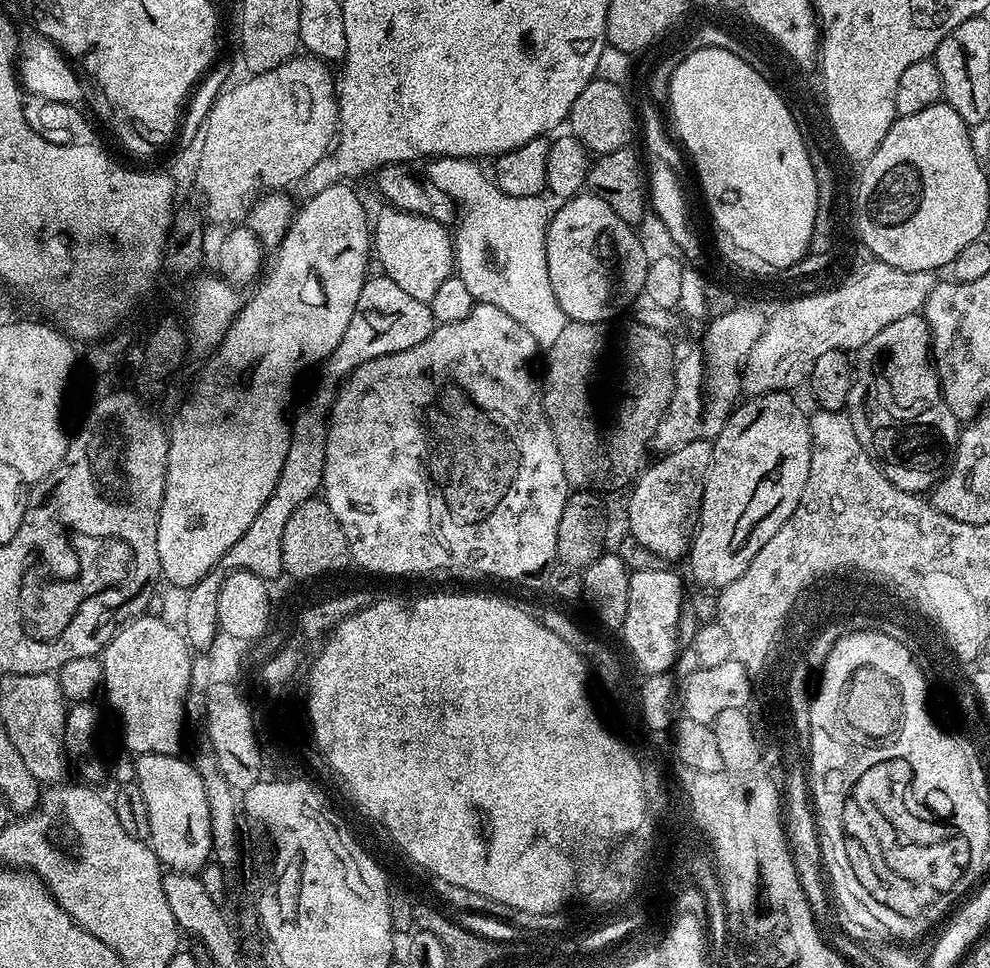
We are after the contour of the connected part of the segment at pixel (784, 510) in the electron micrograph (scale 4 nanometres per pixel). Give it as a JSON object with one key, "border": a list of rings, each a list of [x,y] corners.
{"border":[[[767,392],[737,403],[732,415],[724,423],[722,434],[712,441],[712,461],[704,476],[704,493],[700,499],[700,514],[696,530],[692,534],[692,546],[688,549],[686,564],[692,567],[697,585],[708,590],[730,586],[734,578],[742,578],[746,566],[782,530],[786,518],[794,514],[810,474],[812,436],[808,433],[809,417],[791,400],[788,392]]]}

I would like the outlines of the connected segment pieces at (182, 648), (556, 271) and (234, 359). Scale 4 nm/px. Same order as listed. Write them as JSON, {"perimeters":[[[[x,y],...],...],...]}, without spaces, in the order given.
{"perimeters":[[[[142,614],[121,627],[100,656],[103,666],[102,686],[111,706],[122,722],[122,736],[125,748],[133,755],[146,754],[177,755],[182,738],[184,700],[188,698],[191,680],[193,653],[191,645],[176,627],[170,626],[159,615]]],[[[577,194],[571,196],[568,200],[559,205],[560,209],[551,213],[548,229],[546,230],[546,270],[550,274],[550,286],[554,286],[554,298],[558,298],[558,306],[568,315],[569,320],[578,322],[608,322],[613,319],[612,316],[619,308],[624,308],[637,295],[638,297],[644,291],[646,282],[647,268],[649,266],[650,254],[644,249],[642,241],[636,237],[637,229],[624,221],[623,218],[611,208],[607,200],[600,194]]],[[[341,182],[332,184],[326,190],[318,194],[307,197],[303,201],[304,205],[295,209],[292,223],[289,224],[286,234],[275,245],[274,252],[276,257],[272,260],[272,265],[263,273],[262,279],[255,285],[256,293],[252,297],[247,297],[238,315],[232,319],[231,326],[226,330],[226,334],[220,339],[219,344],[215,345],[212,357],[204,364],[204,369],[200,372],[200,377],[196,380],[196,385],[192,388],[192,393],[180,404],[180,409],[176,412],[172,424],[170,420],[170,431],[168,434],[168,461],[166,462],[166,490],[162,494],[162,510],[158,514],[158,538],[156,539],[156,549],[160,559],[160,571],[163,579],[169,580],[172,584],[177,584],[181,590],[193,588],[199,580],[206,578],[219,565],[220,560],[246,534],[250,522],[262,510],[262,506],[274,494],[278,486],[278,478],[282,474],[282,466],[286,462],[286,454],[290,446],[290,424],[284,420],[284,407],[288,404],[288,399],[292,396],[292,383],[299,378],[300,372],[307,370],[311,364],[319,365],[327,360],[328,356],[342,342],[342,334],[346,334],[346,326],[350,326],[350,318],[354,314],[354,306],[358,306],[358,294],[362,294],[364,281],[370,275],[368,269],[369,258],[373,255],[373,229],[370,227],[370,216],[364,213],[364,204],[356,197],[355,187]]]]}

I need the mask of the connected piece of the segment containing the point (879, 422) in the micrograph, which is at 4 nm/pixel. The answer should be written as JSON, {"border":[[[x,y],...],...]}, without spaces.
{"border":[[[920,314],[898,318],[890,322],[886,330],[878,330],[878,334],[874,334],[874,338],[859,349],[857,356],[860,357],[855,357],[852,389],[846,409],[854,426],[854,434],[858,434],[858,442],[862,442],[886,478],[890,478],[894,486],[917,494],[935,488],[944,477],[952,462],[952,453],[956,450],[956,439],[962,427],[961,421],[954,418],[950,406],[946,406],[940,379],[936,377],[936,365],[932,362],[931,342],[932,330]]]}

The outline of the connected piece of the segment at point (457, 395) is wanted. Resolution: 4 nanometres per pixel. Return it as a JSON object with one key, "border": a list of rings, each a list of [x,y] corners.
{"border":[[[476,302],[462,322],[437,324],[426,339],[418,342],[418,346],[362,362],[345,378],[337,391],[336,401],[332,403],[332,411],[328,413],[322,498],[330,510],[334,510],[334,518],[338,518],[346,534],[353,565],[380,576],[416,576],[419,572],[436,572],[439,568],[465,568],[468,572],[493,576],[496,580],[524,580],[551,569],[557,563],[558,524],[570,495],[570,485],[562,470],[562,454],[558,454],[554,430],[544,413],[537,373],[536,376],[532,373],[532,359],[536,352],[538,346],[534,338],[521,324],[514,322],[506,310]]]}

